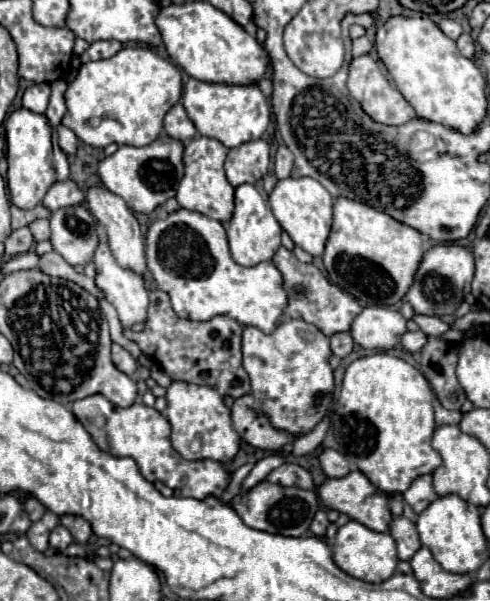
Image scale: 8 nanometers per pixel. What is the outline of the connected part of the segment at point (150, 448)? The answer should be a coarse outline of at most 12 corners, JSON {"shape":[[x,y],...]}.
{"shape":[[102,395],[72,403],[96,445],[132,457],[148,481],[204,499],[230,473],[186,461],[170,423],[142,403]]}

